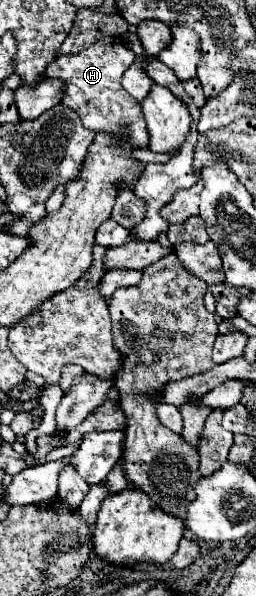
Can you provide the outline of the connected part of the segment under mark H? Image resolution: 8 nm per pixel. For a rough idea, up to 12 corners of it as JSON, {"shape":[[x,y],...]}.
{"shape":[[118,36],[58,56],[46,76],[62,104],[120,148],[148,146],[120,78],[134,52]]}

